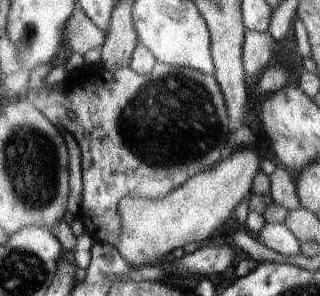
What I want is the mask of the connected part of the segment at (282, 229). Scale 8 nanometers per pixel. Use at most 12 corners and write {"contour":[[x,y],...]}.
{"contour":[[266,223],[257,241],[283,256],[301,242],[285,223]]}

